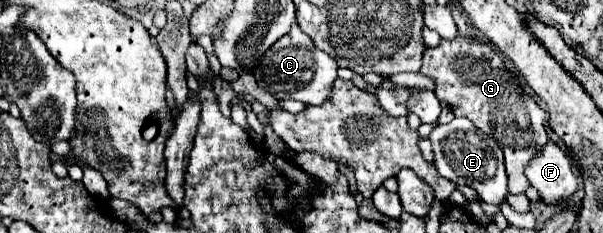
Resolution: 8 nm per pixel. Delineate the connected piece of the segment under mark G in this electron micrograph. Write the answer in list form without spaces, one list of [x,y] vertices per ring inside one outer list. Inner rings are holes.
[[[457,35],[451,41],[441,39],[435,49],[425,49],[421,73],[435,81],[437,97],[447,101],[455,115],[465,115],[481,131],[495,131],[493,137],[505,155],[509,191],[523,193],[529,187],[523,173],[525,163],[549,141],[549,137],[545,131],[545,111],[521,87],[517,75],[507,69],[505,59],[479,37]]]

